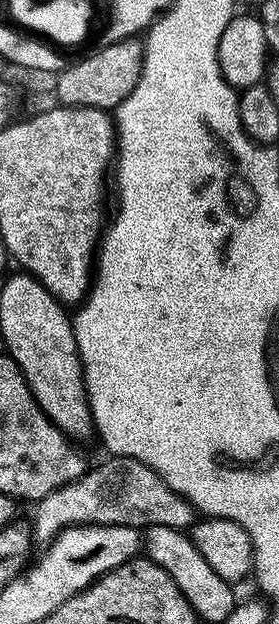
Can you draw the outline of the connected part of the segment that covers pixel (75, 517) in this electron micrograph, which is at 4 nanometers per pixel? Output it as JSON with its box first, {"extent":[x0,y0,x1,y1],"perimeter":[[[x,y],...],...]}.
{"extent":[31,457,199,544],"perimeter":[[[106,457],[106,462],[101,462],[97,467],[86,469],[80,478],[74,482],[63,484],[55,488],[47,496],[36,499],[31,517],[33,537],[38,543],[48,544],[56,538],[60,530],[69,526],[136,526],[148,528],[153,525],[166,525],[182,531],[188,531],[193,523],[198,521],[199,511],[192,502],[188,502],[182,494],[176,494],[173,489],[163,481],[147,464],[134,458]]]}

